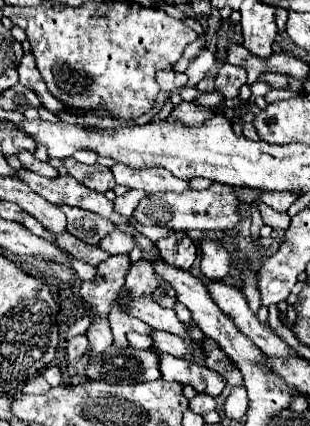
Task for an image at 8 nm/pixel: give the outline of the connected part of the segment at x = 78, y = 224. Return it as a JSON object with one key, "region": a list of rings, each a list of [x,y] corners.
{"region":[[[64,205],[62,211],[66,215],[66,231],[82,239],[84,243],[98,245],[106,233],[112,233],[116,229],[112,223],[106,223],[106,219],[94,215],[92,211],[82,211],[80,207],[68,207],[68,205]]]}

